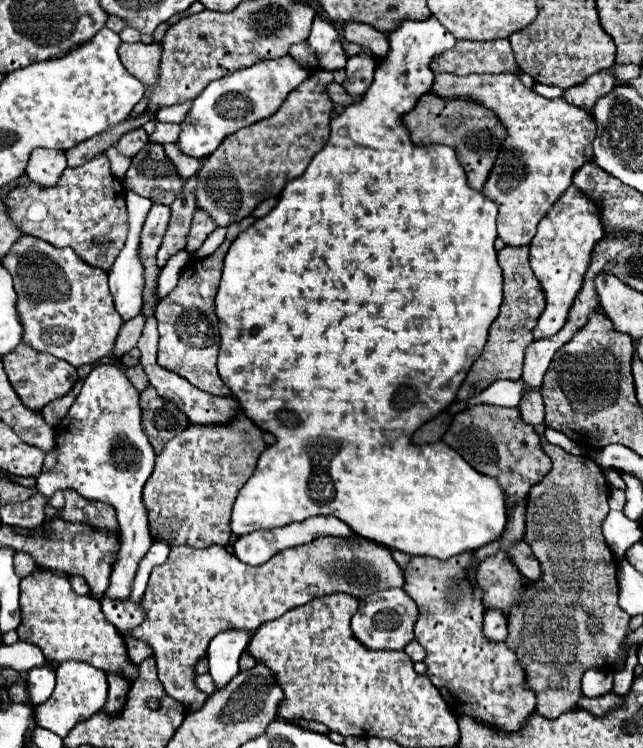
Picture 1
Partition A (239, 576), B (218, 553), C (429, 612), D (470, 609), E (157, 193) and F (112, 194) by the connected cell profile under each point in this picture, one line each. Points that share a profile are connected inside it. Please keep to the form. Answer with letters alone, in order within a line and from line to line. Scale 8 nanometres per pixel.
A B
C D
E
F

